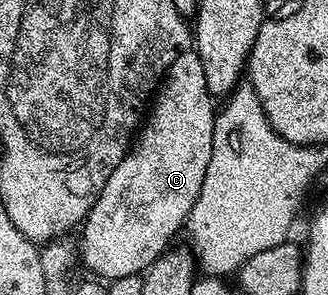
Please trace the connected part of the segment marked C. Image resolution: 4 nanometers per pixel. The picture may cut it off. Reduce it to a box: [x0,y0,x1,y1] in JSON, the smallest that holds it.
[79,50,215,278]

